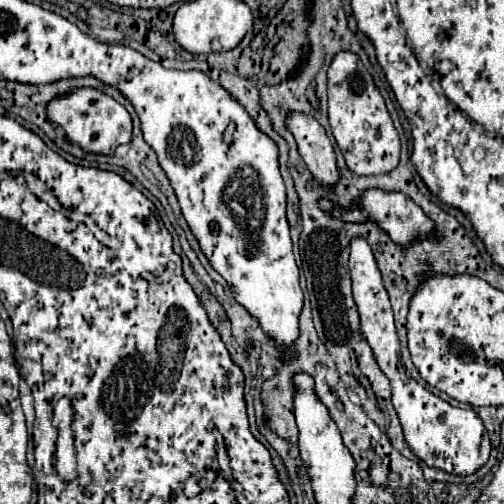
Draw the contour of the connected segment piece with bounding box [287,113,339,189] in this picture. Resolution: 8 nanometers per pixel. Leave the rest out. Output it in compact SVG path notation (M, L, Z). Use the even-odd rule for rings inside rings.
M291 113L287 125L295 135L299 145L299 155L307 163L315 181L321 187L333 189L339 181L339 169L333 145L325 135L325 129L311 115L305 113Z

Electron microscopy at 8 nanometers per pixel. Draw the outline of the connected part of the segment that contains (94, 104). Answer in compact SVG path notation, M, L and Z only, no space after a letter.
M75 89L69 95L55 97L47 105L47 115L57 127L65 129L71 143L91 153L109 155L117 145L131 141L131 117L127 109L97 89Z

